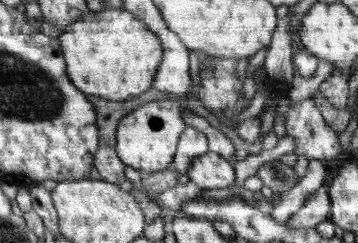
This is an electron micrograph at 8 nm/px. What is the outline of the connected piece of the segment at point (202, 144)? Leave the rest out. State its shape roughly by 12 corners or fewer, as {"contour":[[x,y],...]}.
{"contour":[[195,127],[181,135],[173,167],[188,176],[210,140]]}

